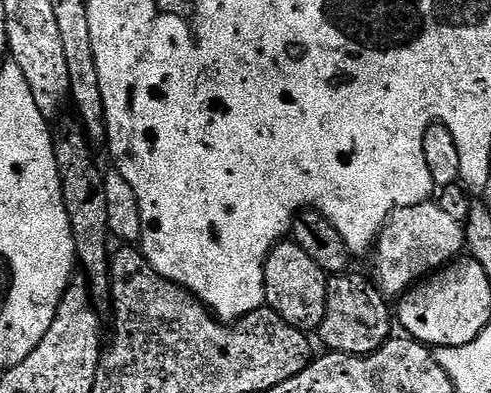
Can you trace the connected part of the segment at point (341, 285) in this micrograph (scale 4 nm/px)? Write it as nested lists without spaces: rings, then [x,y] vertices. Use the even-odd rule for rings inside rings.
[[[334,274],[327,284],[327,308],[319,327],[321,342],[326,351],[334,354],[373,354],[389,341],[395,330],[386,295],[361,274]],[[394,326],[394,330],[393,330]],[[393,330],[393,331],[392,331]]]

